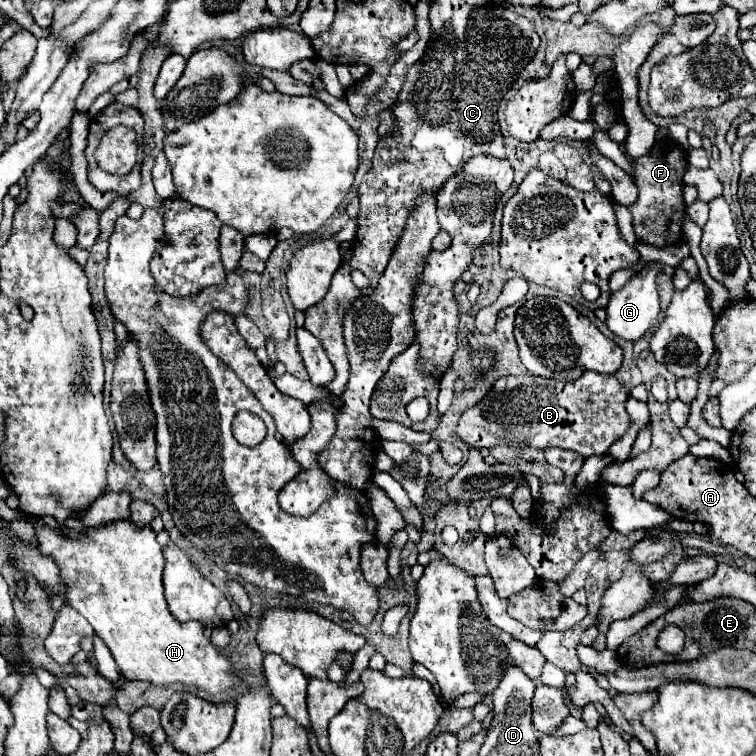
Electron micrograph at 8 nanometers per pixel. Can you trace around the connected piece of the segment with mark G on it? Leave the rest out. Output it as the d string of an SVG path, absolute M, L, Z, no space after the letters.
M650 264L646 266L642 272L634 274L618 292L614 292L610 296L610 302L606 306L606 326L612 334L616 334L618 338L624 340L638 340L642 338L648 330L652 330L658 324L658 314L660 314L660 300L658 300L658 292L656 292L656 276L658 274L674 274L674 268L664 264Z

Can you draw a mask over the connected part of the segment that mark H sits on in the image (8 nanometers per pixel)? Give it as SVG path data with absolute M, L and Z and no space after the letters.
M28 516L25 520L36 530L38 550L44 556L54 558L58 564L60 580L66 584L66 602L78 610L92 624L94 632L106 642L124 678L150 680L158 686L184 682L196 686L198 690L206 690L208 694L218 694L238 684L238 676L230 672L230 660L224 658L204 636L204 626L196 622L180 624L168 612L162 586L162 546L156 542L156 534L150 524L136 526L132 520L116 520L96 528L84 528L78 538L70 538L62 528L50 528L37 517Z

